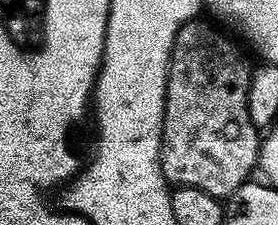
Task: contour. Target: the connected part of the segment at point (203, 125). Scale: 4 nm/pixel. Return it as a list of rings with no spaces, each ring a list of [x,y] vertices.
[[[192,21],[182,26],[169,57],[169,85],[165,99],[167,121],[161,130],[161,171],[165,181],[174,187],[190,186],[228,200],[244,182],[250,181],[252,174],[249,173],[255,170],[261,153],[259,127],[251,124],[247,112],[251,65],[231,39],[224,38],[209,26],[197,25]]]

